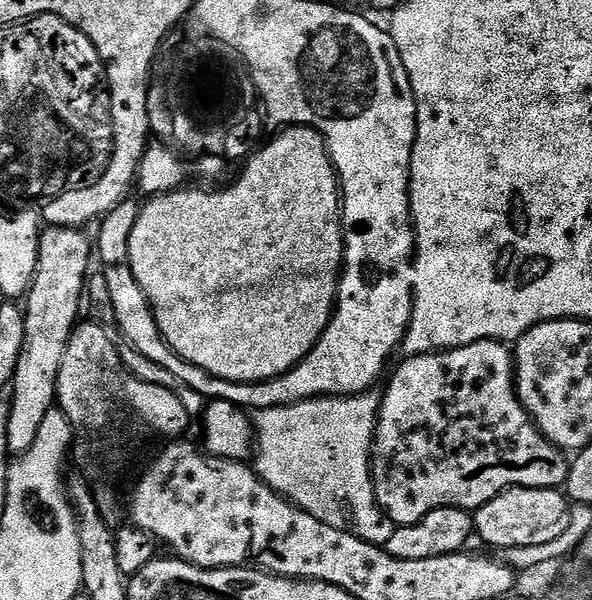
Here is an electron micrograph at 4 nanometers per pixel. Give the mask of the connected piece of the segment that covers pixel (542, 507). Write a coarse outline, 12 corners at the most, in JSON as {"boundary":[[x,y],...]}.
{"boundary":[[560,488],[506,489],[472,514],[497,551],[567,527]]}

